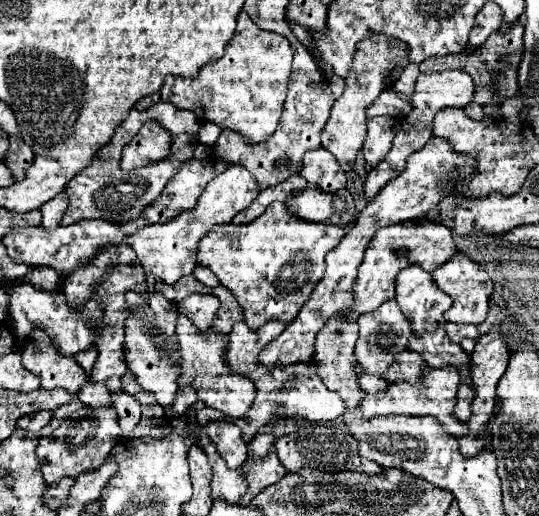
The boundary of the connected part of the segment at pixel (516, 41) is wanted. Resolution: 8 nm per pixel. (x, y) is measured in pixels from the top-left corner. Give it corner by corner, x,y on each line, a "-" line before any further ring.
517,23
509,33
501,35
501,33
493,33
487,43
477,49
475,53
453,53
453,55
445,55
445,57
429,57
420,65
419,69
422,73
433,73
433,71
447,71
447,69
459,69
459,71
467,71
473,77
475,83
475,97
473,101
479,105
489,105
489,101
493,101
491,91
493,91
493,69
497,69
497,73
501,73
501,77
497,77
497,91
501,93
501,97
509,99
515,97
519,91
517,85
517,67
519,61
523,57
523,25

